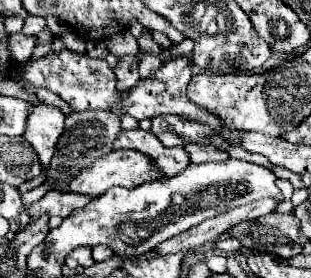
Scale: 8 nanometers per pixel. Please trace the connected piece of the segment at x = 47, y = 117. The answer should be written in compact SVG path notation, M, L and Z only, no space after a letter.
M31 104L31 114L23 136L35 148L43 170L47 170L51 164L57 138L63 134L63 122L65 114L61 110L47 104L37 104L37 106Z

